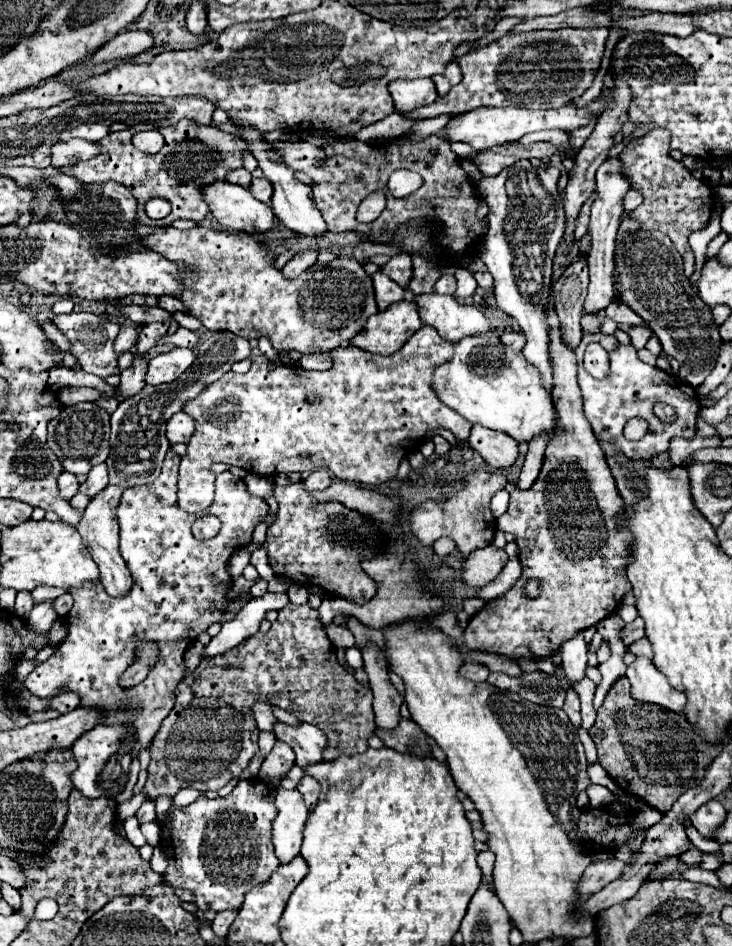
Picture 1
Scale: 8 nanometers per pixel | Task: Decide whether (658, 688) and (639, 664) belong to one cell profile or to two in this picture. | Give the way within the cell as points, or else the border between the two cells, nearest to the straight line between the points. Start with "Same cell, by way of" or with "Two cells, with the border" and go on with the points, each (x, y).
Same cell, by way of (650, 676)

